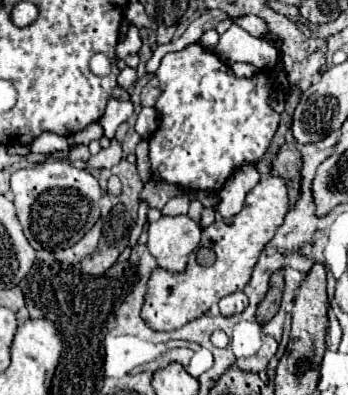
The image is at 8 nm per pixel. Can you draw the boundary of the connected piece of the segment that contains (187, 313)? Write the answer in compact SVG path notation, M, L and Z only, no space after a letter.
M282 176L260 178L260 182L246 196L242 212L238 212L228 220L224 218L220 222L214 222L202 230L200 248L210 248L216 254L216 262L212 266L208 268L200 266L196 260L196 252L192 252L188 266L182 274L166 272L164 268L154 270L152 278L148 280L148 294L142 306L142 318L154 330L176 330L186 322L208 312L208 308L216 304L220 298L244 290L258 262L260 252L274 238L276 230L284 224L284 216L288 214L288 210L290 200L286 178Z

